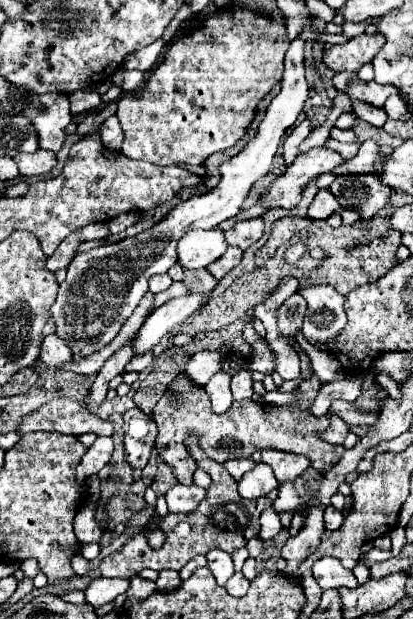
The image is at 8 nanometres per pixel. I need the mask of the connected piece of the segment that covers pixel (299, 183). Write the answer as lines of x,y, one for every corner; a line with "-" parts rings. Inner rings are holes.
313,147
307,153
297,155
295,163
289,165
287,171
279,175
261,195
263,205
267,209
275,209
275,207
293,209
301,201
303,189
311,179
335,169
341,163
343,157
327,147

